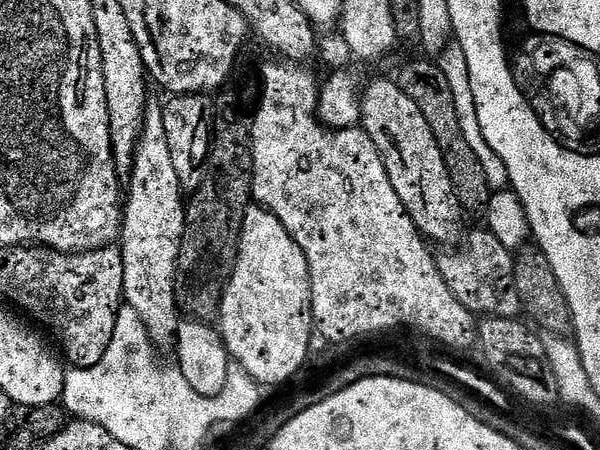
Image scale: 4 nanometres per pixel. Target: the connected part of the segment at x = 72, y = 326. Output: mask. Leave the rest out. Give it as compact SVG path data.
M47 247L47 304L31 308L28 317L40 320L67 351L68 365L91 368L105 354L113 338L123 299L123 249L95 248L91 252L58 252Z

